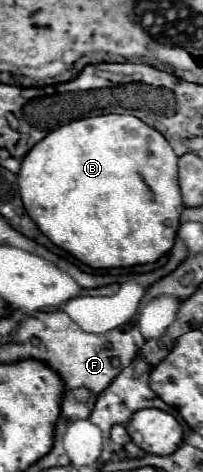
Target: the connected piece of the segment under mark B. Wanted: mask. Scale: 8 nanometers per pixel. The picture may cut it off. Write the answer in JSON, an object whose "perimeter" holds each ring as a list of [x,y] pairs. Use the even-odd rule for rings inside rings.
{"perimeter":[[[98,115],[98,117],[88,117],[88,119],[80,119],[80,121],[72,121],[68,125],[62,125],[58,129],[54,129],[52,133],[48,133],[42,141],[38,141],[30,153],[22,159],[22,167],[18,173],[18,183],[22,181],[22,203],[24,209],[28,211],[28,215],[36,221],[38,229],[60,249],[68,251],[72,257],[76,257],[80,263],[92,267],[92,269],[118,269],[118,267],[134,267],[134,265],[146,265],[146,263],[154,263],[158,261],[162,255],[166,255],[176,239],[176,231],[178,231],[178,219],[180,213],[184,209],[182,205],[182,197],[180,197],[180,187],[178,187],[178,157],[172,151],[172,147],[168,145],[168,141],[162,137],[162,133],[158,133],[156,129],[148,127],[146,123],[142,123],[138,117],[134,115]]]}

